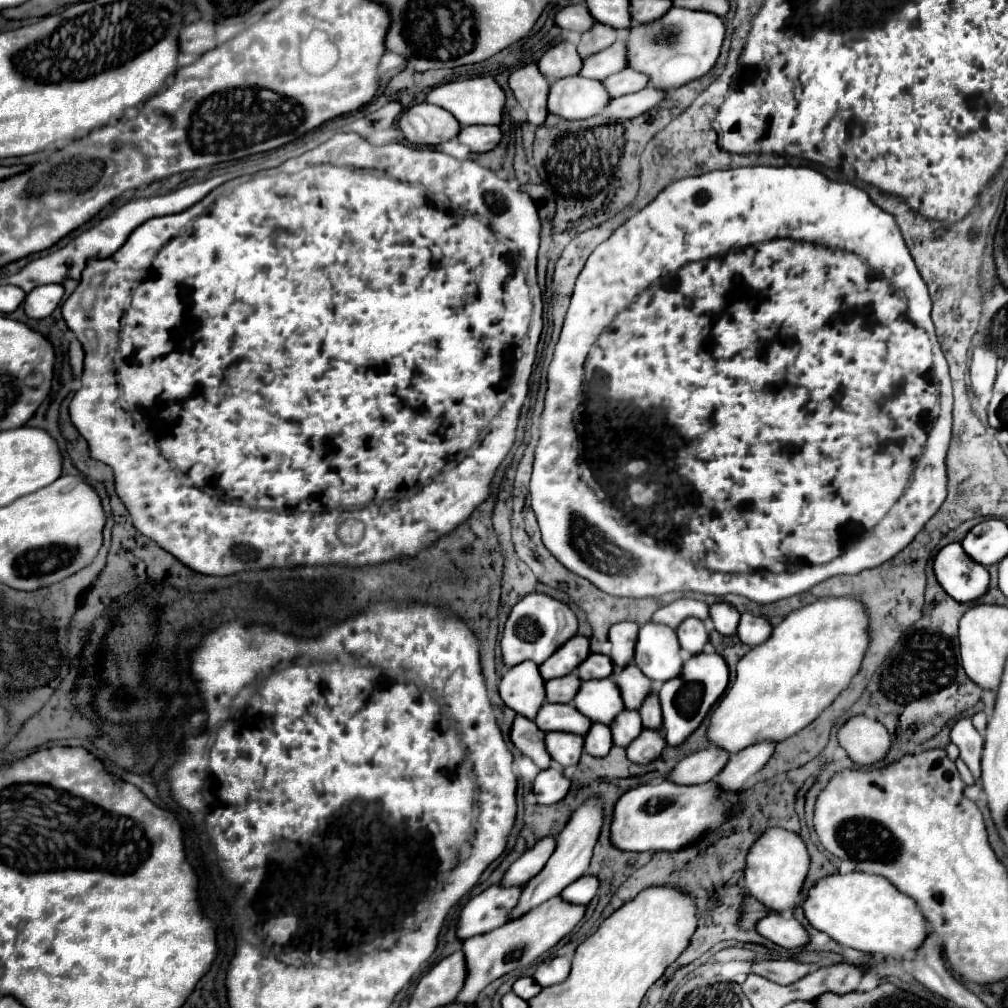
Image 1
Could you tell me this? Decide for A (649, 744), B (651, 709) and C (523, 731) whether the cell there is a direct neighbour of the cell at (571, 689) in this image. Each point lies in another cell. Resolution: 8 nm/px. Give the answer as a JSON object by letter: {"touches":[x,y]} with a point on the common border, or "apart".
{"A":"apart","B":"apart","C":"apart"}

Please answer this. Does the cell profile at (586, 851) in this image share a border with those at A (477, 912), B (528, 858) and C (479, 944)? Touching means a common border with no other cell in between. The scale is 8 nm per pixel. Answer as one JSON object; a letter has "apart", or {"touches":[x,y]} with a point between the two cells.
{"A":{"touches":[517,902]},"B":{"touches":[547,862]},"C":{"touches":[535,906]}}

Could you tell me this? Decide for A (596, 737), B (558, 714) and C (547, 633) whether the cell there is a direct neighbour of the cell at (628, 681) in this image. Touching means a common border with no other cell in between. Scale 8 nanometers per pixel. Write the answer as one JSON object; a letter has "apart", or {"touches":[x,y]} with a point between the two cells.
{"A":"apart","B":"apart","C":"apart"}

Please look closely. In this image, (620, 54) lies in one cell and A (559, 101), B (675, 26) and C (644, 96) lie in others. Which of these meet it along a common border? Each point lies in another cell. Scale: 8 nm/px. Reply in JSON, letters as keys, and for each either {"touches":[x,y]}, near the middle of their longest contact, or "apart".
{"A":{"touches":[589,78]},"B":{"touches":[626,50]},"C":"apart"}

